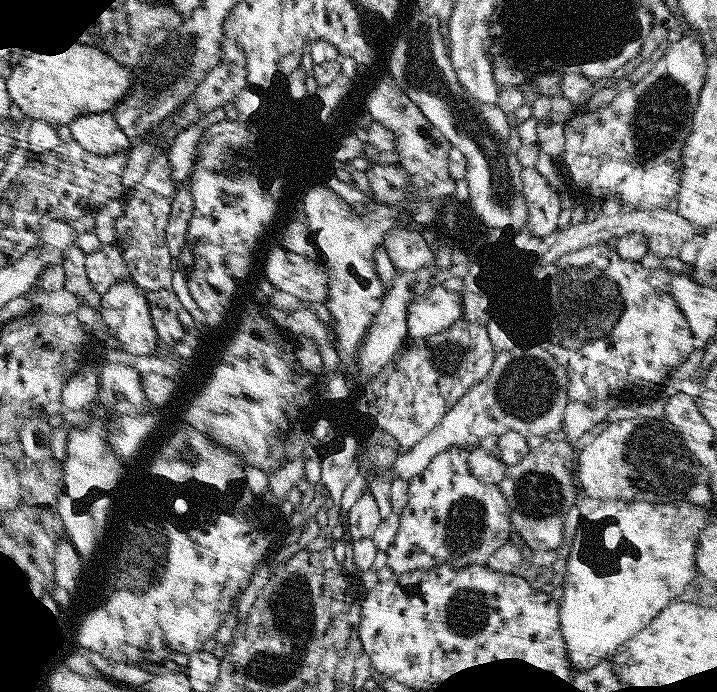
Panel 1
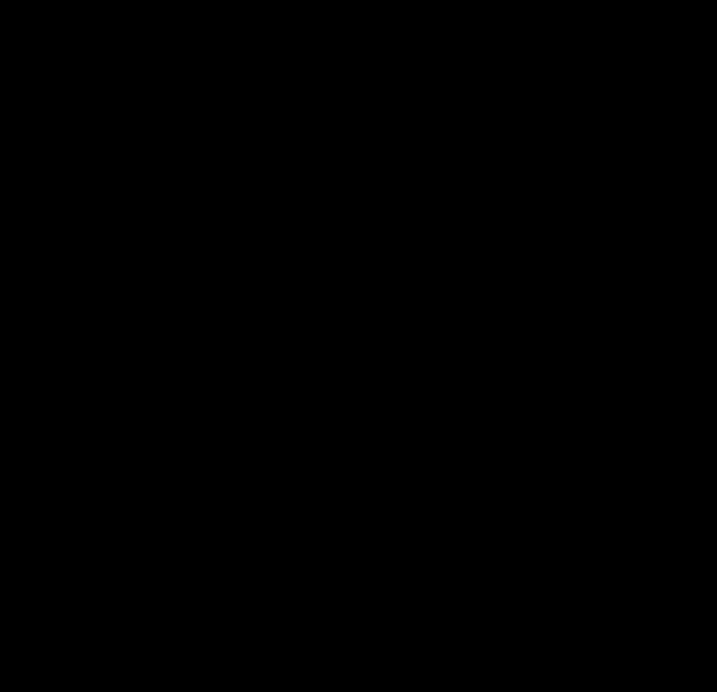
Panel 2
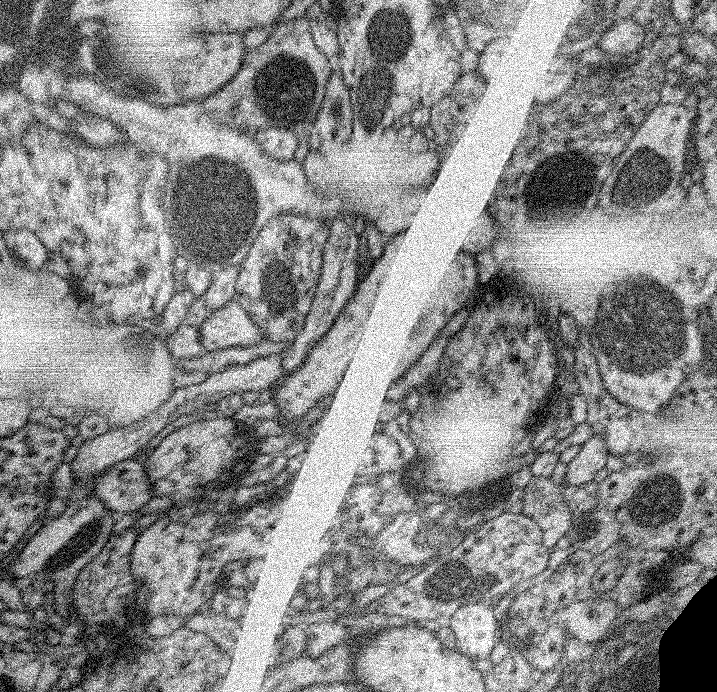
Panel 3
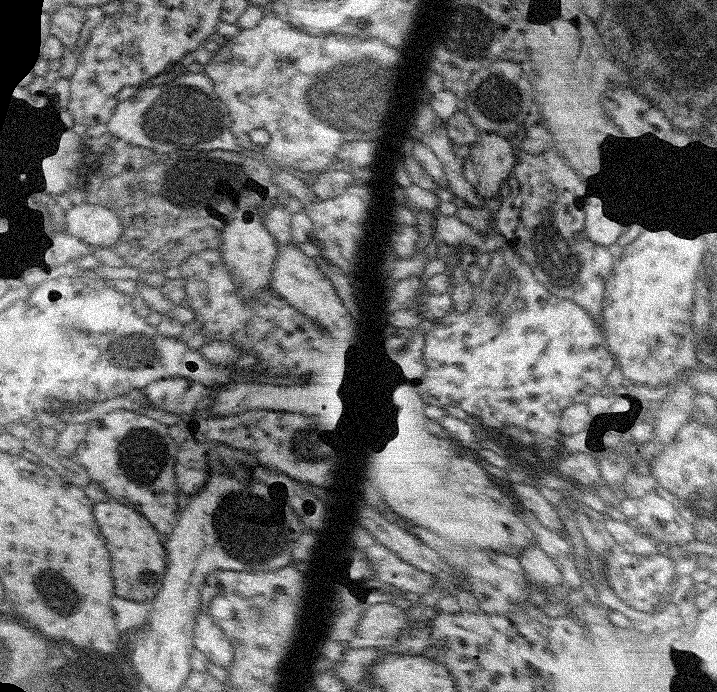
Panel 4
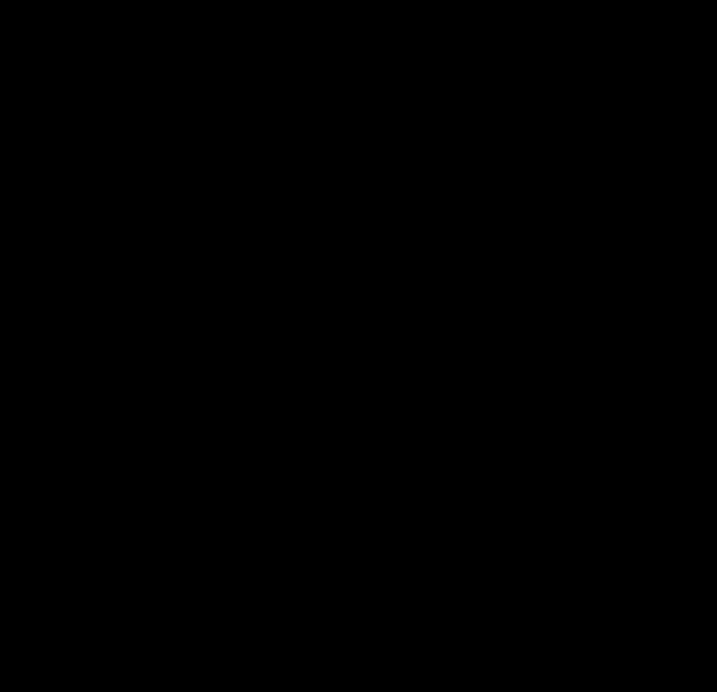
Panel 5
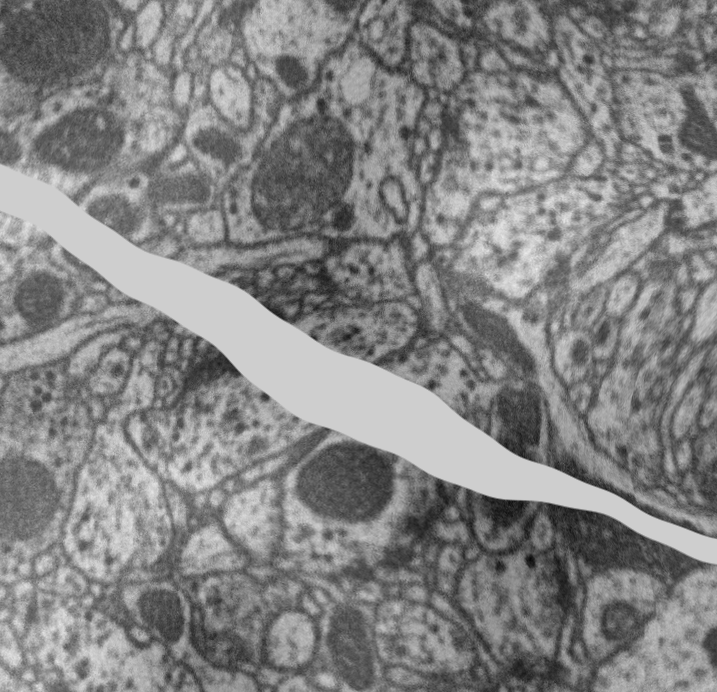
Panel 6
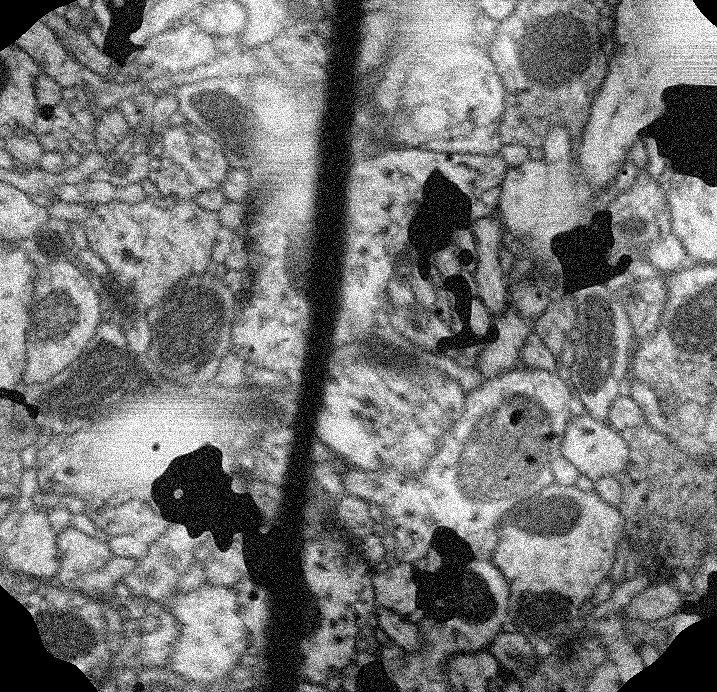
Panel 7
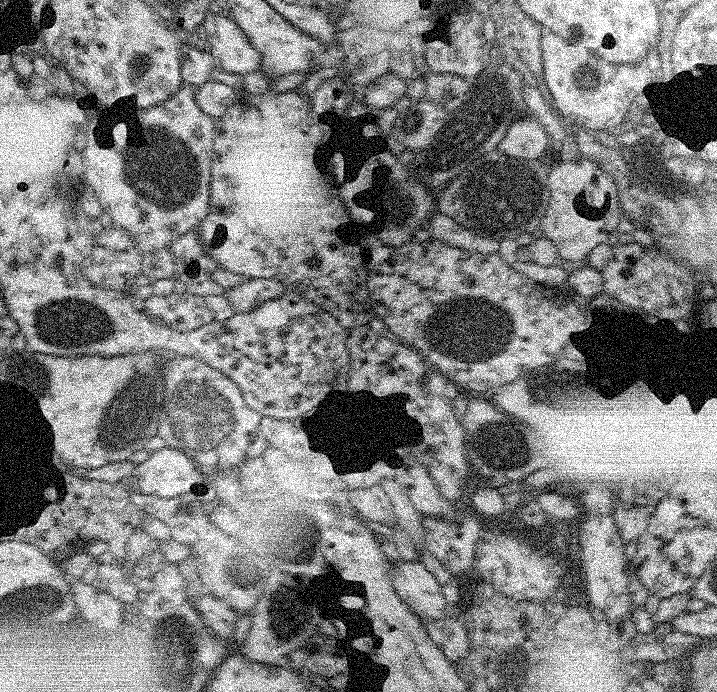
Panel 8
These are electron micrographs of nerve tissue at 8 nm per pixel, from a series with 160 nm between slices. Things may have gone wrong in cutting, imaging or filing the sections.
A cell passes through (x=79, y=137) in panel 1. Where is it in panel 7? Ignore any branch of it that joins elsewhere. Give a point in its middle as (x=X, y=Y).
(x=597, y=450)

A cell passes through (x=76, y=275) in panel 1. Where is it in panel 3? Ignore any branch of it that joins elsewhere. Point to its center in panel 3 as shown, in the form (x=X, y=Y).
(x=579, y=496)

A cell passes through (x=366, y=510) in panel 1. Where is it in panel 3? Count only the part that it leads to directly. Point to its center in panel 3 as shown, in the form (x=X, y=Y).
(x=423, y=167)

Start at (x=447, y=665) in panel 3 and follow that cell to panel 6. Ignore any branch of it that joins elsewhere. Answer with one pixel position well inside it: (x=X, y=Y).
(x=289, y=33)

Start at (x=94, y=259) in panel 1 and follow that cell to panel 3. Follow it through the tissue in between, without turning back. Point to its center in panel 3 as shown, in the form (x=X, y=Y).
(x=542, y=501)

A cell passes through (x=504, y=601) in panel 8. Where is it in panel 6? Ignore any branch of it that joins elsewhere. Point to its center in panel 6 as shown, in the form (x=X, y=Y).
(x=16, y=498)

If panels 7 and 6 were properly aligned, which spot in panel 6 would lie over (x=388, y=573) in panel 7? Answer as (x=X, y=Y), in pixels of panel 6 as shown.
(x=444, y=90)

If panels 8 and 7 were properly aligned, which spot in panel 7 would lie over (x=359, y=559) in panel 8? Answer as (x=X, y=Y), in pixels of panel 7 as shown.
(x=520, y=224)

